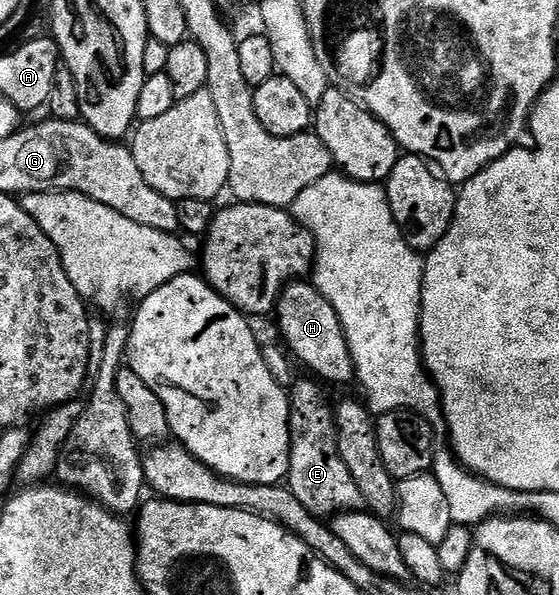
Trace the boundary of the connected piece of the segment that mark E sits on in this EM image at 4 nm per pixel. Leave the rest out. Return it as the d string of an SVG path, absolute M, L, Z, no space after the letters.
M298 379L289 392L289 475L287 487L311 510L311 514L322 518L332 518L343 512L355 512L362 507L359 486L355 486L355 478L351 478L351 470L343 466L343 458L339 458L337 449L337 424L333 420L331 400L325 397L326 389L316 379Z

